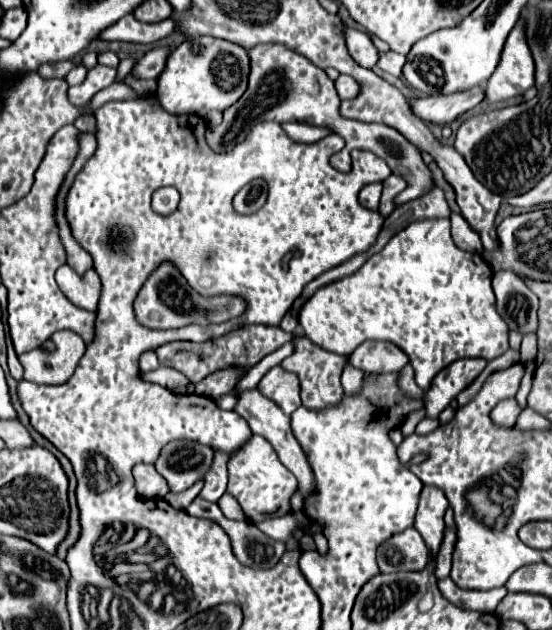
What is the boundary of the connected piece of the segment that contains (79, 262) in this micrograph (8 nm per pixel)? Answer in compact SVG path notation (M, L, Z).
M60 220L58 222L60 226L60 234L62 234L62 242L66 246L66 252L68 252L68 264L76 270L76 272L86 272L88 268L92 268L92 258L86 250L82 250L82 246L78 246L76 238L72 236L70 232L70 226L66 220Z

